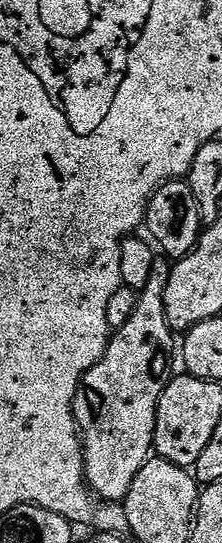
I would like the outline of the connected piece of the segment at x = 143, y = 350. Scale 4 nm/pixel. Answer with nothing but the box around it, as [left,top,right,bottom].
[73,257,175,504]

